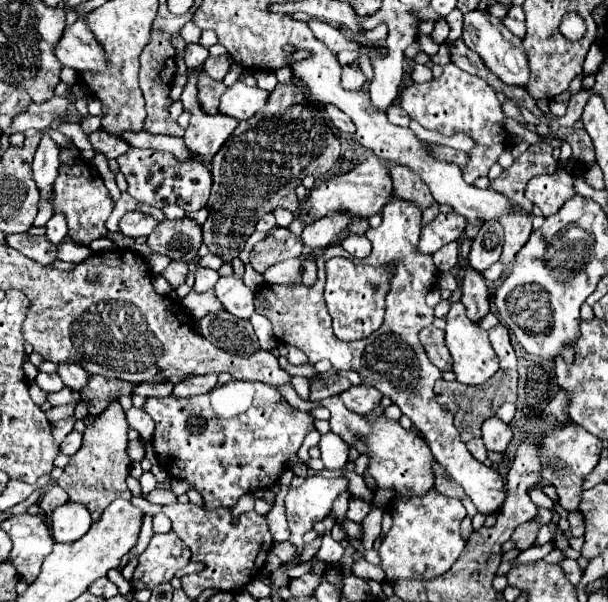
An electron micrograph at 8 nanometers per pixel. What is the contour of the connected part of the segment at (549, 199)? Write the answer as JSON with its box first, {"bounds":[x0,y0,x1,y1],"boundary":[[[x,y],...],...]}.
{"bounds":[526,169,574,217],"boundary":[[[564,169],[552,175],[540,175],[526,185],[526,197],[542,209],[544,217],[550,217],[574,195],[572,183],[574,177]]]}

